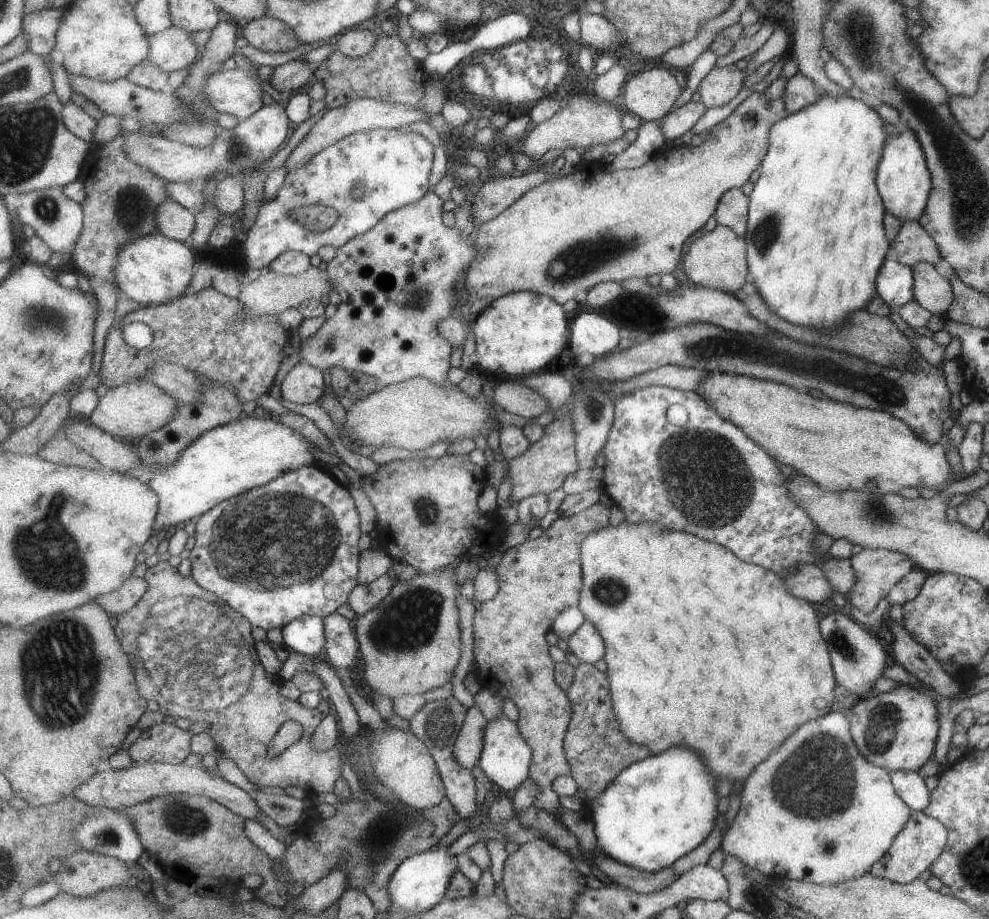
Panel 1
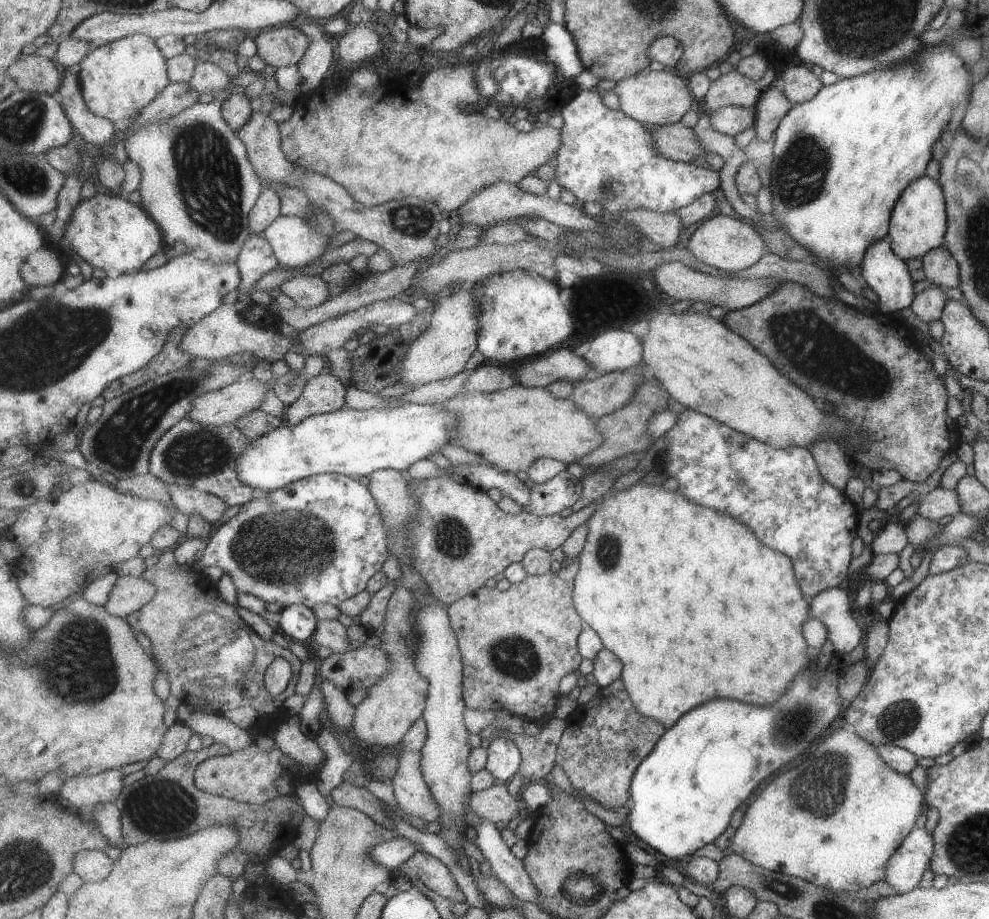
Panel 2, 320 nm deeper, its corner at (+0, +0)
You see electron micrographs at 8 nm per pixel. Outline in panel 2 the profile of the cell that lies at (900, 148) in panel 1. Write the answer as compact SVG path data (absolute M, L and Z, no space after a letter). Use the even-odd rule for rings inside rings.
M921 175L912 180L912 183L901 191L900 198L896 200L888 220L888 234L885 238L892 245L892 251L901 260L908 261L909 258L921 259L927 251L940 247L944 242L945 228L948 228L945 226L945 222L948 222L945 211L941 190L933 179Z

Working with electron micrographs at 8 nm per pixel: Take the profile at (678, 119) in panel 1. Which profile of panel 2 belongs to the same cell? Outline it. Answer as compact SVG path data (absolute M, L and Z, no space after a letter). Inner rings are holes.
M721 107L711 112L710 120L713 129L733 137L737 132L751 128L755 112L753 108Z

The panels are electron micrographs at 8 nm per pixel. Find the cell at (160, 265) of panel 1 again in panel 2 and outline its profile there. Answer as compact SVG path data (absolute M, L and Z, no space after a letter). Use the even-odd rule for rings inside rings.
M111 192L99 193L91 198L80 201L75 209L69 226L63 238L69 242L69 250L76 255L76 258L83 258L91 266L102 268L109 274L133 273L153 258L159 251L166 249L164 236L161 234L160 225L157 221L141 206L131 204L127 198L120 197Z

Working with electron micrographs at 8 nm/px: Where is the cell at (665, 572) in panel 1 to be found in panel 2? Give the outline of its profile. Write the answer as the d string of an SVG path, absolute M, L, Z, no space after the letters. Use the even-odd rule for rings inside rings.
M639 482L605 497L586 524L589 527L589 534L584 551L578 560L580 571L574 588L576 609L587 626L599 633L605 648L621 656L621 660L625 660L625 672L622 672L622 679L636 704L636 709L643 716L661 721L669 730L685 712L713 698L733 698L733 700L743 700L747 704L759 704L759 706L771 704L777 696L785 692L787 684L797 674L797 670L801 670L803 666L809 666L805 664L807 644L801 636L801 624L807 618L809 604L799 592L792 561L788 556L770 549L757 540L755 533L748 526L737 524L737 520L729 515L717 514L711 508L685 500L683 493L677 489L667 490L662 485ZM673 608L675 612L685 612L685 614L673 614ZM675 626L681 632L671 632L671 628Z

